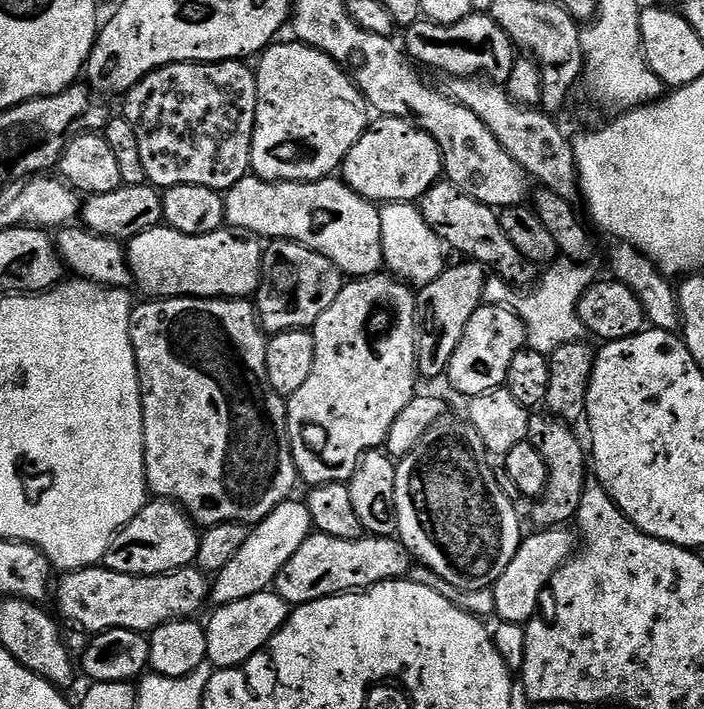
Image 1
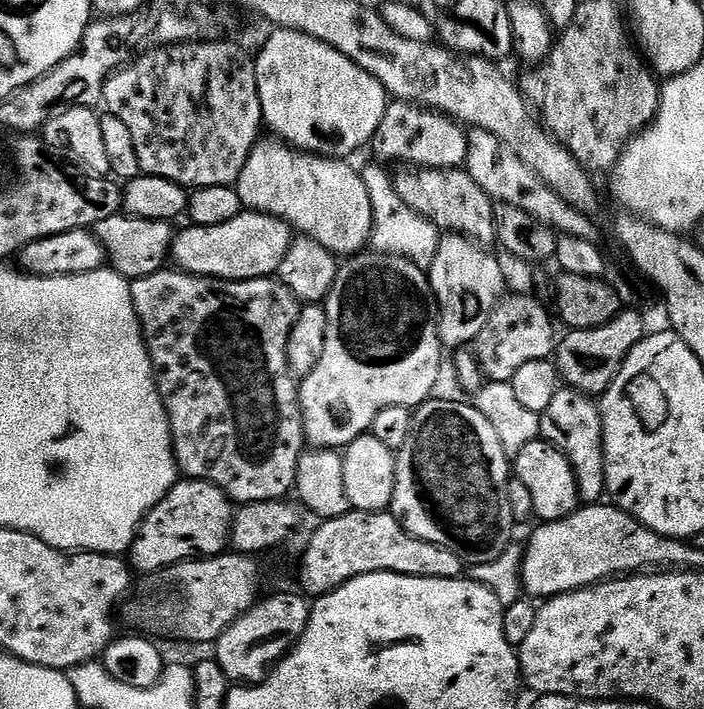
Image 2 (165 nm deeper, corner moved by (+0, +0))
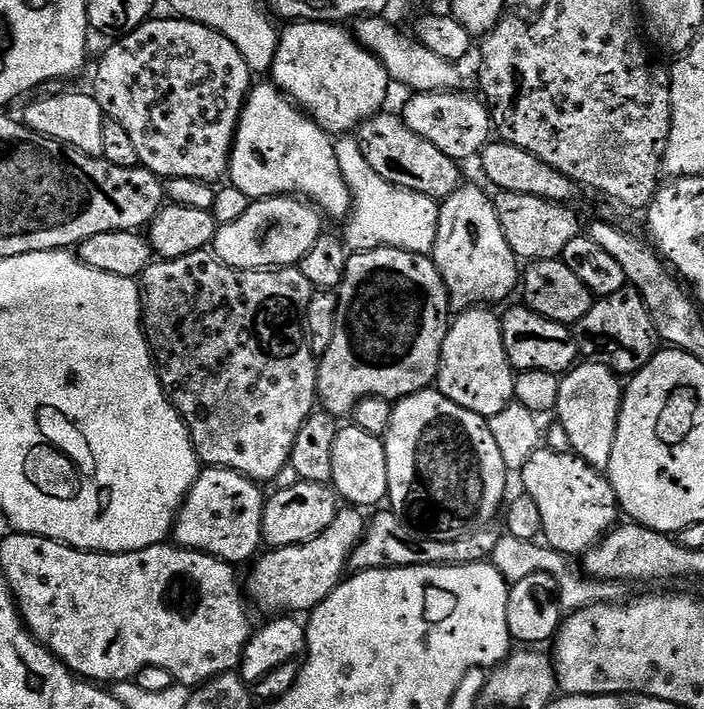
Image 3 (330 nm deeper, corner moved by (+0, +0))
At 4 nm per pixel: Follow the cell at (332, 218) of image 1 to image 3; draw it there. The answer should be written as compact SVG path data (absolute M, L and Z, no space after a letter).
M265 82L265 84L257 83L248 94L248 101L244 104L244 109L240 115L240 124L236 127L236 137L232 143L232 157L228 163L227 175L230 177L231 187L242 190L242 194L246 194L249 201L267 200L269 196L296 196L299 194L301 197L311 201L325 217L333 216L337 222L343 221L348 213L352 211L352 195L346 186L346 182L342 178L342 170L338 170L338 154L336 153L336 145L333 137L323 132L323 130L308 117L308 113L300 111L300 109L271 82Z

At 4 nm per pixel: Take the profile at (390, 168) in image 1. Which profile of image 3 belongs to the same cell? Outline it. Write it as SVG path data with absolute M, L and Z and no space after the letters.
M449 90L446 92L418 92L409 95L404 104L402 119L404 125L418 138L426 138L433 146L438 146L442 154L454 161L465 162L479 157L480 151L487 146L494 136L492 113L483 99L475 100L467 96L464 90Z

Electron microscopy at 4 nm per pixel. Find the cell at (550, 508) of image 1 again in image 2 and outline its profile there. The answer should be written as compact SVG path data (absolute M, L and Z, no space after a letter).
M561 386L550 406L540 413L540 439L564 453L576 475L576 486L585 505L599 504L605 499L608 479L604 469L604 418L593 397Z

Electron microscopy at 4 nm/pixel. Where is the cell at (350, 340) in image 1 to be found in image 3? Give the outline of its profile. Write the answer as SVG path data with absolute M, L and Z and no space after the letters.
M379 248L378 250L349 255L346 274L340 283L338 295L340 301L338 302L338 314L334 322L334 338L330 338L330 350L326 350L326 354L319 357L316 369L316 391L323 411L337 418L343 418L343 416L348 418L355 412L358 402L365 400L367 396L381 396L384 400L395 402L402 399L403 396L423 392L424 389L431 388L436 384L436 376L440 372L442 346L450 323L450 315L448 316L448 312L450 313L450 297L442 274L436 269L436 264L432 261L431 255L423 256L406 250L398 250L397 248Z

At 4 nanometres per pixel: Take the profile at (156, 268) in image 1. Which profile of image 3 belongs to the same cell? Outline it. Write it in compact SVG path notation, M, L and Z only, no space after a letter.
M269 196L267 200L253 200L246 214L229 224L219 225L210 245L220 263L244 272L262 272L273 268L291 268L322 235L322 216L307 199L296 196Z

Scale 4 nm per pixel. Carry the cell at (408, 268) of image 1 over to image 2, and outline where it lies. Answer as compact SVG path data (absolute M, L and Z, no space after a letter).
M380 168L363 169L362 175L372 207L371 247L381 256L412 260L420 268L427 269L434 262L434 254L438 254L438 246L442 239L440 229L414 210L410 210L410 206L406 206L406 202L398 198L396 182L391 175L387 176Z

